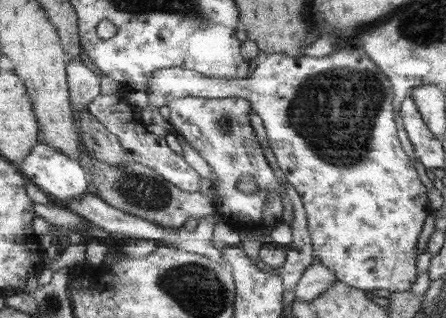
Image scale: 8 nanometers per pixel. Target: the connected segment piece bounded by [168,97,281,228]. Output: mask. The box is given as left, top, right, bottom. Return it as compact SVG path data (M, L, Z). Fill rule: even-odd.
M185 97L171 100L168 108L170 109L168 123L176 130L175 133L184 137L184 140L200 153L200 156L210 165L218 178L213 183L215 187L214 203L221 220L234 225L236 228L258 228L261 226L268 198L270 198L270 194L274 194L276 190L280 189L281 184L279 178L275 176L275 170L269 166L269 162L265 159L263 148L257 141L257 136L253 131L253 126L251 126L251 112L254 110L251 102L241 97L218 99ZM245 175L254 178L258 187L254 193L245 194L235 187L239 179Z

